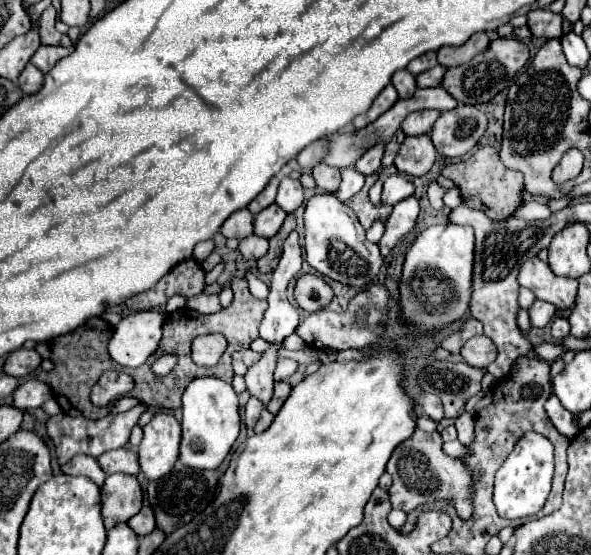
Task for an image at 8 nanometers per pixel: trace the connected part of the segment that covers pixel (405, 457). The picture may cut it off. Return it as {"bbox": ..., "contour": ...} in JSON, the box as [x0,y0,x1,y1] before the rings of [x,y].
{"bbox":[387,427,473,519],"contour":[[[419,427],[415,433],[405,439],[405,443],[399,443],[387,463],[387,473],[393,477],[393,485],[389,489],[389,497],[393,503],[393,509],[401,509],[409,513],[417,505],[423,505],[433,499],[451,499],[457,513],[463,519],[469,519],[473,513],[471,505],[471,473],[469,469],[459,461],[443,453],[441,449],[441,435],[425,433]]]}

